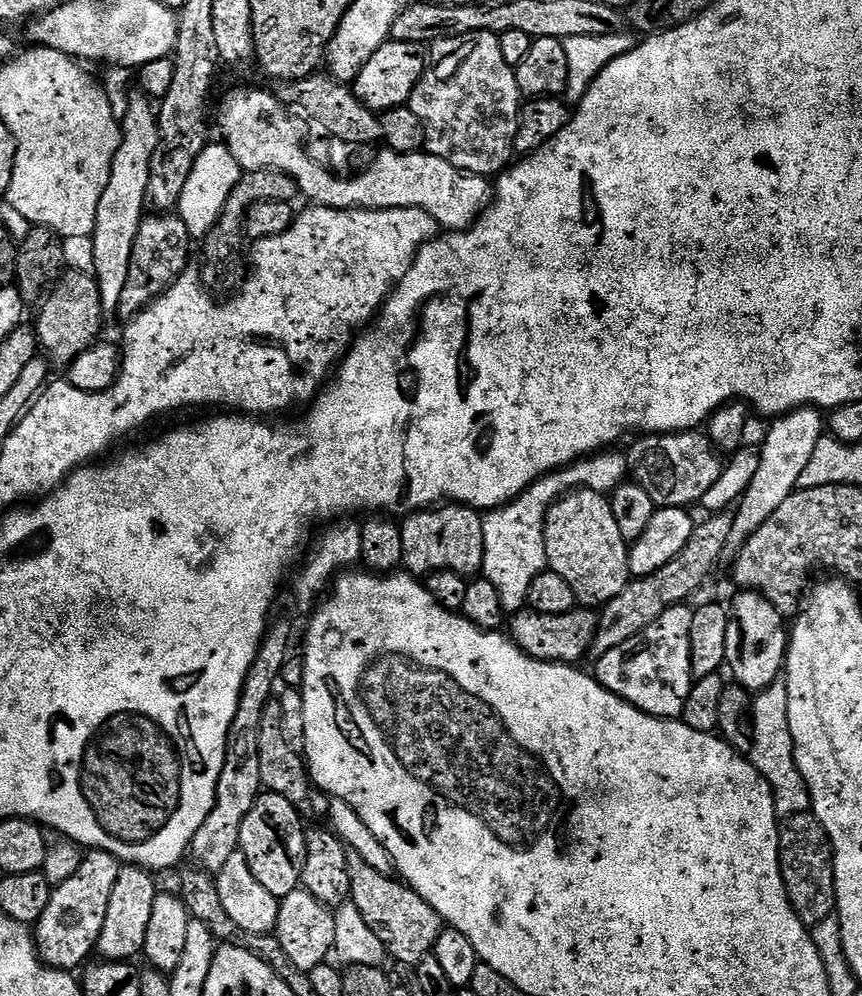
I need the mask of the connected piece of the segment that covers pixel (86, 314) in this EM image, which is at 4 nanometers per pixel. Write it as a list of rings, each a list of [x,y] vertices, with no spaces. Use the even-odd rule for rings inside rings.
[[[73,271],[62,275],[50,294],[43,297],[39,308],[40,317],[34,321],[36,338],[43,355],[53,365],[72,364],[74,358],[81,356],[101,339],[100,322],[106,318],[106,313],[100,302],[100,291],[91,275],[80,275]]]

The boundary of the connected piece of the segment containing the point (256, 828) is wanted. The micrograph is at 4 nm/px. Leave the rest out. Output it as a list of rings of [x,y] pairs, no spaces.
[[[265,791],[250,806],[250,814],[242,822],[239,851],[243,852],[246,862],[250,862],[250,870],[254,870],[254,878],[270,890],[277,898],[290,894],[301,887],[300,879],[306,862],[308,849],[308,832],[302,821],[302,814],[286,798]]]

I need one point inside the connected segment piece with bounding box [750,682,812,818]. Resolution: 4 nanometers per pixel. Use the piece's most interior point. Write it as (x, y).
(772, 753)

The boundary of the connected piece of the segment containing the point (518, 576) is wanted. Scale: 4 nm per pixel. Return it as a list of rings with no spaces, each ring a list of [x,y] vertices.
[[[601,450],[593,455],[586,456],[582,460],[575,460],[559,472],[549,472],[547,476],[541,476],[520,496],[514,497],[511,504],[503,504],[500,508],[493,508],[484,516],[484,567],[482,569],[483,579],[494,582],[498,586],[498,594],[502,597],[502,606],[505,613],[511,614],[520,611],[528,603],[528,591],[538,578],[548,568],[546,558],[546,538],[544,537],[544,523],[548,512],[563,496],[572,492],[579,492],[580,489],[594,490],[598,494],[608,496],[618,485],[629,479],[628,458],[620,450]]]

